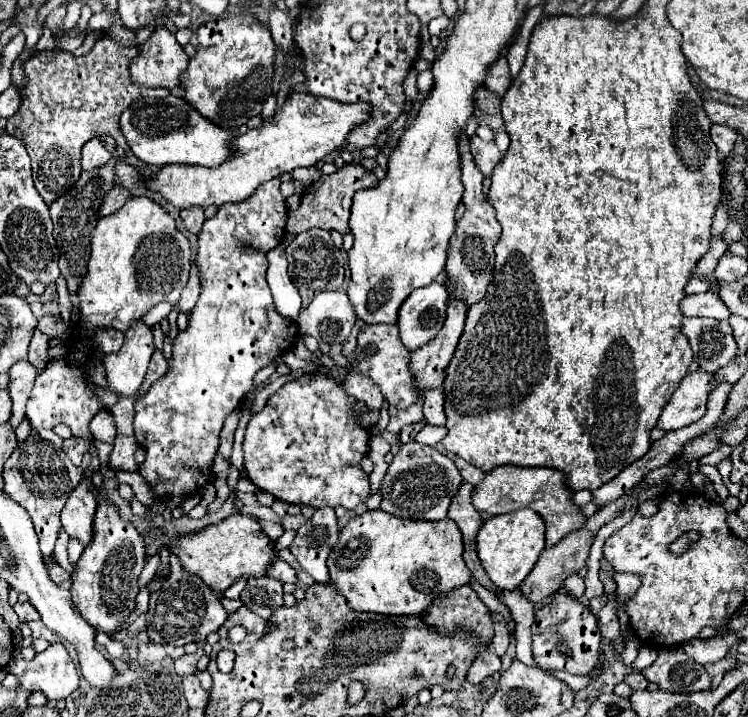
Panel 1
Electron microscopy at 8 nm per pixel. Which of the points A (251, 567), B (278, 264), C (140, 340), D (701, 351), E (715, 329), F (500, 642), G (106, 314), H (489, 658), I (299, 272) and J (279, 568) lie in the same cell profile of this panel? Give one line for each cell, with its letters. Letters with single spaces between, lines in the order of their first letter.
A
B
C
D E
F
G
H
I
J

